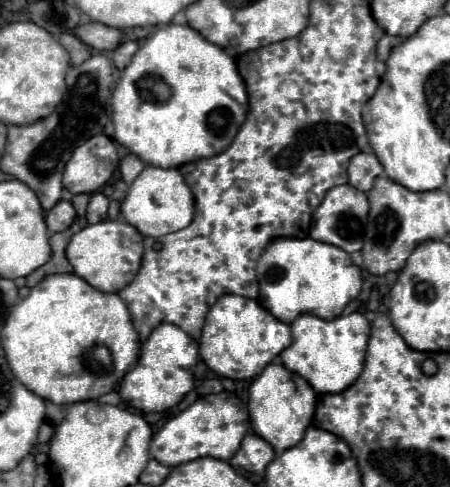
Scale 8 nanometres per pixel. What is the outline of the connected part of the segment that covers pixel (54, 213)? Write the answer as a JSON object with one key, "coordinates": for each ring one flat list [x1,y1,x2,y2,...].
{"coordinates":[[58,201,58,203,46,213,46,225,48,225,48,229,50,229,52,233,56,233,56,231,66,231,66,229,72,225,74,215,76,215,76,211,74,211,74,207,72,207,70,201]]}

